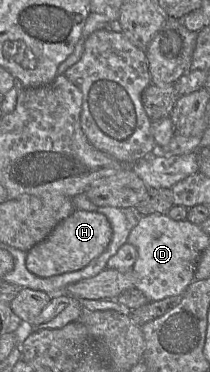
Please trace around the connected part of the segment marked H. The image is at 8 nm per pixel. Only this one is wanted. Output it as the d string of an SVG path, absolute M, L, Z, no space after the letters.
M74 210L41 242L27 251L26 267L38 277L52 277L84 268L108 246L112 229L107 218L98 212Z

